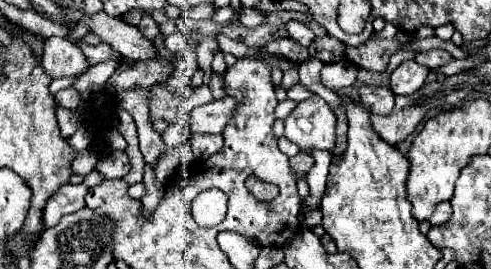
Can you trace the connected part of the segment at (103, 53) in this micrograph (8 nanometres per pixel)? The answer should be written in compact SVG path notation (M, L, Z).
M75 41L75 45L83 49L83 53L87 55L87 61L89 61L91 66L112 59L113 53L115 53L115 51L113 51L109 45L105 45L105 43L99 43L97 47L91 47L91 45L83 45L81 41Z

